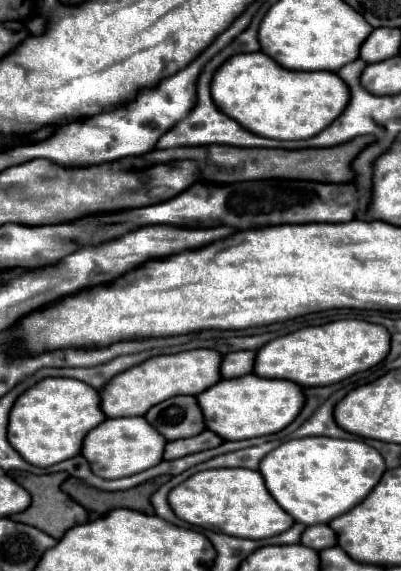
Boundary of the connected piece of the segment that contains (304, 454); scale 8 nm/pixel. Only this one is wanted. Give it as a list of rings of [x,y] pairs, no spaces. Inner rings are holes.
[[[305,437],[291,439],[277,449],[273,449],[259,467],[265,477],[265,485],[273,499],[297,521],[303,525],[329,523],[333,517],[347,513],[353,505],[361,503],[377,485],[381,475],[385,473],[385,461],[377,449],[357,439],[333,439],[333,437]]]

